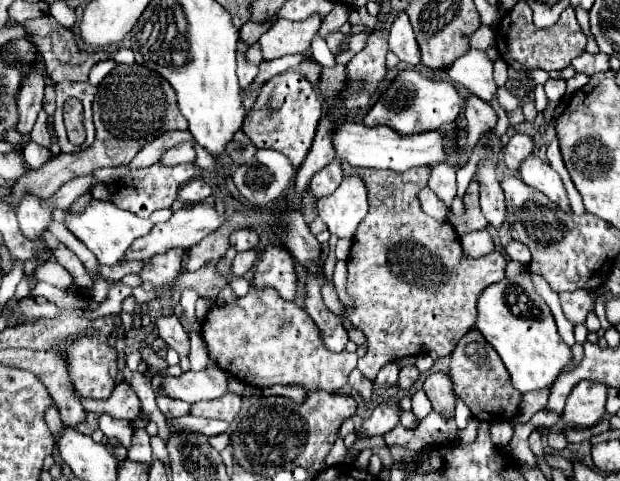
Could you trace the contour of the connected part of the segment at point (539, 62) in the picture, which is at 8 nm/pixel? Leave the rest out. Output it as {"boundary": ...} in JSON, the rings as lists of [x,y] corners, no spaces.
{"boundary":[[[569,6],[563,10],[561,18],[557,24],[553,24],[551,28],[537,28],[533,24],[533,10],[531,8],[513,8],[505,18],[501,18],[499,24],[499,32],[497,32],[497,50],[501,54],[501,58],[509,64],[515,66],[515,74],[519,74],[519,78],[525,84],[525,92],[529,94],[535,84],[529,76],[531,70],[563,70],[571,64],[571,60],[575,56],[579,56],[579,52],[585,50],[585,34],[575,18],[575,10]]]}

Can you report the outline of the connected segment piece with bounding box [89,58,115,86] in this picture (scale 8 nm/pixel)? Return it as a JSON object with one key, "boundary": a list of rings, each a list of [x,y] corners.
{"boundary":[[[111,58],[111,60],[101,60],[101,62],[97,62],[97,64],[91,68],[91,72],[89,72],[89,84],[97,86],[97,84],[113,70],[113,66],[115,66],[115,60],[113,60],[113,58]]]}

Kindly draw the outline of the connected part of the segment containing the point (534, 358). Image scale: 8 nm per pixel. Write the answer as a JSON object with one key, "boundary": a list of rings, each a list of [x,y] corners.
{"boundary":[[[525,274],[503,278],[479,294],[475,330],[479,330],[497,350],[519,392],[551,386],[561,368],[571,360],[571,348],[557,334],[547,304],[535,294],[533,284]]]}

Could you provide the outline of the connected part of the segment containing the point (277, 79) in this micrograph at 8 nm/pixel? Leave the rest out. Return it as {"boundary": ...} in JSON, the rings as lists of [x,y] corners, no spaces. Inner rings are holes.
{"boundary":[[[287,70],[273,76],[261,86],[253,108],[245,116],[243,130],[253,140],[253,144],[257,144],[257,148],[271,148],[283,152],[289,160],[293,160],[295,166],[299,166],[311,148],[319,116],[321,100],[317,90],[311,88],[311,84],[301,74],[297,74],[295,70]]]}

